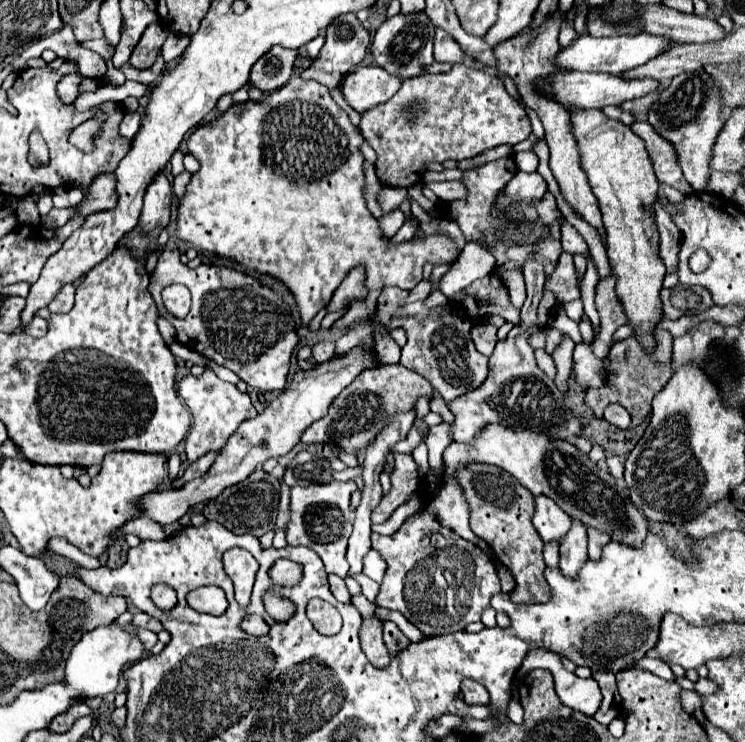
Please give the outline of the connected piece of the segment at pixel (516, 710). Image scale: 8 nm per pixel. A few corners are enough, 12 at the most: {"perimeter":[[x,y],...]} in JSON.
{"perimeter":[[517,700],[509,702],[507,716],[523,724],[523,708]]}

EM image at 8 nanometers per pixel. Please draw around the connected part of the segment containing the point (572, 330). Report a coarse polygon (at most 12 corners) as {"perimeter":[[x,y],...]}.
{"perimeter":[[561,305],[553,311],[552,325],[575,343],[583,341],[578,324]]}

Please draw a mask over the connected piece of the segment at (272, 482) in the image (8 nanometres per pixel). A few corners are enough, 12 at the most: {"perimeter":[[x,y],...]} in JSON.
{"perimeter":[[261,466],[203,508],[233,534],[273,530],[279,480]]}

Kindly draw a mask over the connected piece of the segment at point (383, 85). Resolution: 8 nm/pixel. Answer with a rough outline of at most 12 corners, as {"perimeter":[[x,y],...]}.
{"perimeter":[[375,64],[343,78],[343,96],[361,114],[401,84]]}

